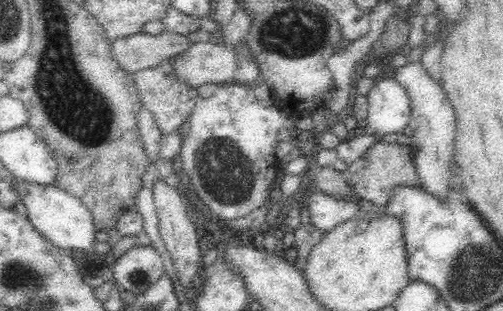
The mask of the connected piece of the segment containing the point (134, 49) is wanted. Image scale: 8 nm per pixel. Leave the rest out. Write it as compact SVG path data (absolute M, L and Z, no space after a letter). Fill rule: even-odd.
M144 31L111 42L111 56L131 75L167 57L187 52L192 47L191 42L187 36L170 31L161 35L149 35Z

